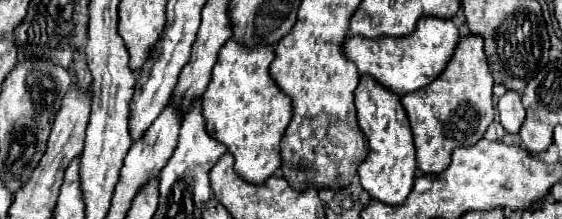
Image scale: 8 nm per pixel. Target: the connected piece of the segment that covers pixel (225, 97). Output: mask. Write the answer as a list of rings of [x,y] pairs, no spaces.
[[[229,39],[223,49],[219,51],[219,59],[213,69],[211,83],[201,97],[203,105],[203,119],[207,125],[207,133],[221,141],[229,153],[235,157],[235,171],[241,179],[253,185],[265,183],[279,167],[281,167],[281,155],[279,155],[279,143],[281,137],[291,121],[291,99],[273,83],[269,77],[269,65],[273,61],[273,47],[243,47],[237,41]]]

